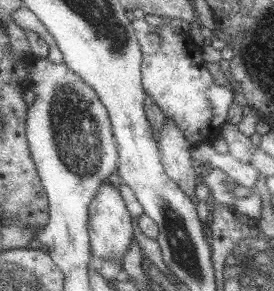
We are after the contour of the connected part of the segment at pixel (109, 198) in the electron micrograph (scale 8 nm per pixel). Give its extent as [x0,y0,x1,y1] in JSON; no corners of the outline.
[88,180,133,259]

